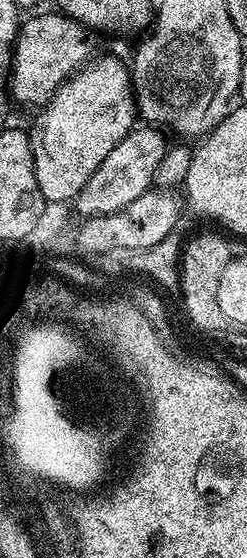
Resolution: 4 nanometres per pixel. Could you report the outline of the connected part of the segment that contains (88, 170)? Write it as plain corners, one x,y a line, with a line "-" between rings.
113,55
90,58
57,88
42,111
41,119
35,120
29,131
35,181
39,181
39,193
43,193
46,203
68,204
91,181
91,173
103,165
107,153
135,126
130,68

